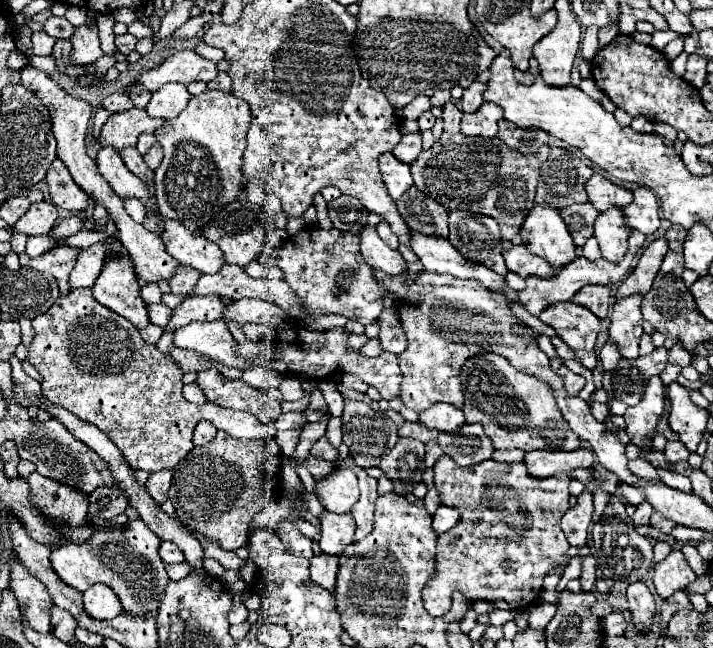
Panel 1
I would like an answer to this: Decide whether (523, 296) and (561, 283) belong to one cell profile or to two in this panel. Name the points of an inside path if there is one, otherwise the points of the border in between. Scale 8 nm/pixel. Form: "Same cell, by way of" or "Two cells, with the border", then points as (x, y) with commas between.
Same cell, by way of (542, 294)

